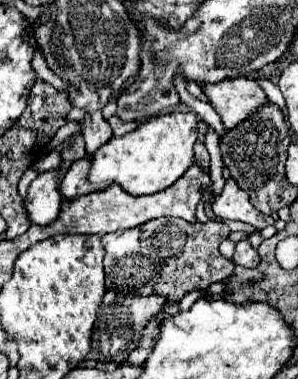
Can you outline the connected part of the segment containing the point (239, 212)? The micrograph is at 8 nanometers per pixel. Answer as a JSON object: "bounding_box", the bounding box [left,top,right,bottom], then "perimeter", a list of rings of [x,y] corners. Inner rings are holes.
{"bounding_box":[213,179,273,229],"perimeter":[[[227,179],[221,195],[213,201],[213,213],[223,217],[223,219],[249,223],[255,229],[263,229],[267,225],[273,225],[273,217],[257,211],[251,205],[247,193],[233,179]]]}

